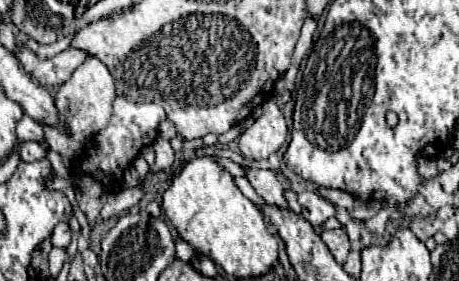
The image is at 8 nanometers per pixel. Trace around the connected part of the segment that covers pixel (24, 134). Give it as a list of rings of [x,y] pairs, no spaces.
[[[23,115],[23,119],[17,123],[17,141],[45,141],[43,125],[33,121],[29,115]]]

